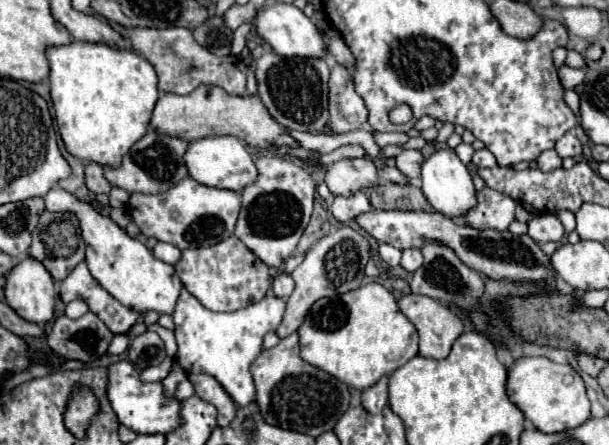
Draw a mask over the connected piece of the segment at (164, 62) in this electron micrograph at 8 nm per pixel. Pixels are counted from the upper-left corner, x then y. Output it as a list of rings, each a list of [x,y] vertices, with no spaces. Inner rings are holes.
[[[170,27],[170,29],[132,29],[130,31],[132,49],[148,59],[158,73],[158,89],[164,93],[188,95],[198,85],[220,85],[226,93],[244,97],[246,95],[246,65],[240,57],[216,57],[206,47],[198,45],[190,29]]]

